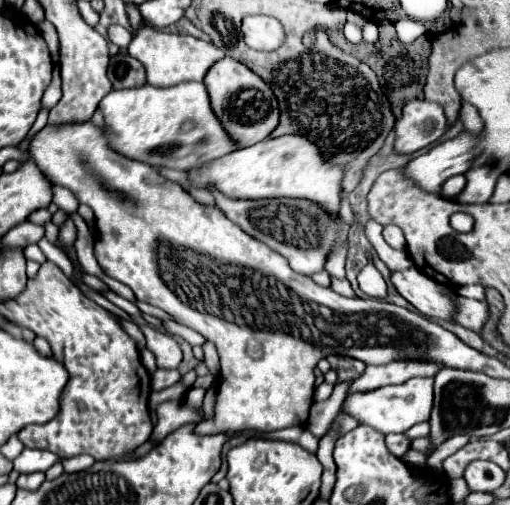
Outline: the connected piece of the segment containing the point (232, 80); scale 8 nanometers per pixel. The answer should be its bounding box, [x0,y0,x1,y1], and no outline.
[205,57,279,145]

